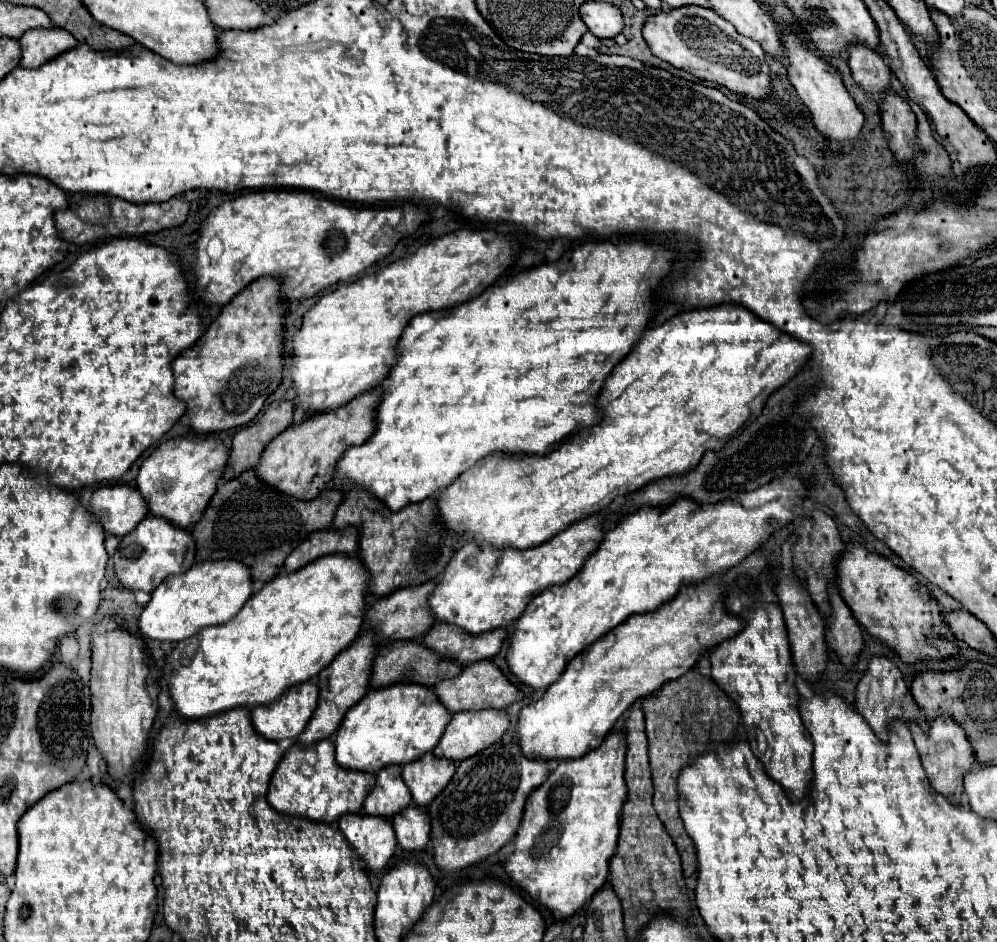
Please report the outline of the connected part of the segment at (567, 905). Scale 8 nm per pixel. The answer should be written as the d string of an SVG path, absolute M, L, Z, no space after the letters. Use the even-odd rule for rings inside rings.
M621 730L611 732L611 734L605 738L605 742L603 742L599 748L587 752L585 758L561 762L561 764L549 774L549 778L545 780L545 784L541 784L541 788L537 788L537 790L533 790L533 792L529 794L529 800L527 800L527 804L525 804L525 814L523 814L523 820L521 820L521 824L519 824L517 836L515 836L515 840L513 840L515 850L513 850L513 854L507 858L505 870L507 870L509 878L511 878L515 884L521 884L521 888L523 888L533 900L537 900L539 904L543 904L543 906L549 908L549 910L561 912L565 918L571 918L571 916L573 916L573 914L575 914L575 912L577 912L577 910L579 910L579 908L599 890L599 888L603 888L603 884L605 884L605 880L607 880L607 876L609 876L609 860L611 860L611 856L613 856L613 852L615 852L615 848L617 848L621 806L623 806L625 796L627 796L627 788L625 788L625 780L623 780L625 752L627 752L627 748L625 748L625 734L623 734Z

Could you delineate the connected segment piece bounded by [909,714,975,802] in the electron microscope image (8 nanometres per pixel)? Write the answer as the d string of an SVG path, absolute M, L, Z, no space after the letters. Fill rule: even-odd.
M949 714L933 718L931 724L929 724L927 736L919 728L917 722L909 722L909 728L911 728L915 746L919 750L919 756L921 756L921 762L923 762L923 768L927 772L931 786L937 792L949 796L953 802L959 802L961 794L963 794L963 776L965 776L965 772L969 772L969 768L975 762L975 752L971 748L971 742L967 738L965 730Z

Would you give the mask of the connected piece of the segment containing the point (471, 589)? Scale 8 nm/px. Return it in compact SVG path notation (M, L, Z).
M589 516L587 520L571 524L541 546L525 552L517 552L513 548L493 552L489 544L465 542L443 570L433 594L429 596L429 608L435 620L457 624L473 636L495 628L509 628L537 592L549 586L559 586L569 580L569 576L575 576L585 556L595 552L601 540L601 524L597 524L597 516Z

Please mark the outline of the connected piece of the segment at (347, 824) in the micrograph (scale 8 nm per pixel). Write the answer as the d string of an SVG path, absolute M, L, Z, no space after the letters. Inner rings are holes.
M345 814L339 820L339 830L373 874L379 874L395 852L391 820L377 820L377 816L365 814Z

